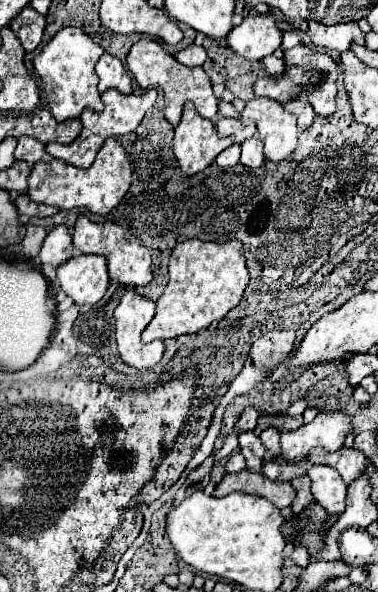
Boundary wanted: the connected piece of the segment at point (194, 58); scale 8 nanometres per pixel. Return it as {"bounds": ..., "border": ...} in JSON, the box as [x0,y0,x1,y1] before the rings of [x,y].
{"bounds":[175,44,207,66],"border":[[[189,44],[187,48],[179,50],[179,52],[175,54],[175,58],[177,58],[181,64],[185,64],[185,66],[203,66],[203,62],[205,62],[205,58],[207,58],[207,52],[205,52],[203,46]]]}

